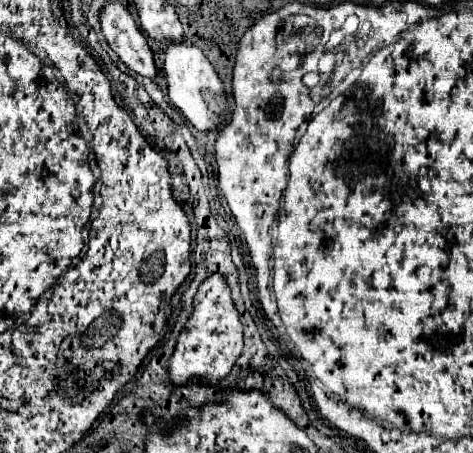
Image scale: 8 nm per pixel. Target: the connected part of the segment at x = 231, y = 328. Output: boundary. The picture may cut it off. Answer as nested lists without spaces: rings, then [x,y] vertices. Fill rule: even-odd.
[[[212,274],[210,278],[206,278],[206,282],[198,288],[194,296],[194,314],[190,316],[186,328],[182,330],[176,352],[170,358],[170,380],[174,388],[182,386],[186,380],[194,376],[216,384],[232,370],[240,352],[242,352],[242,324],[230,298],[230,288],[220,274]]]

